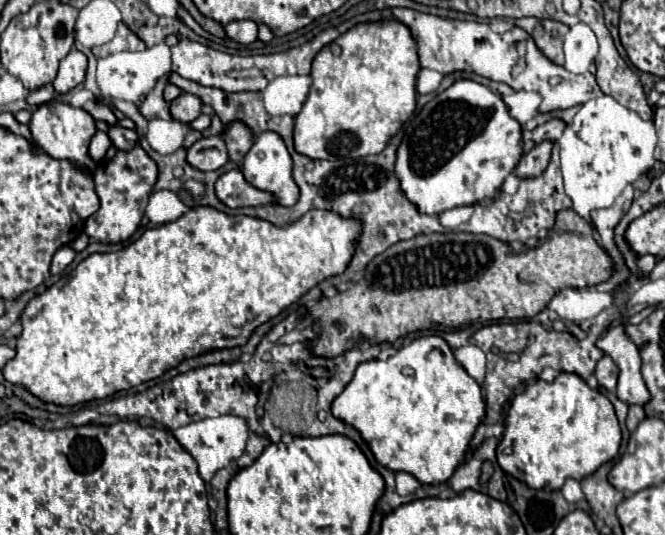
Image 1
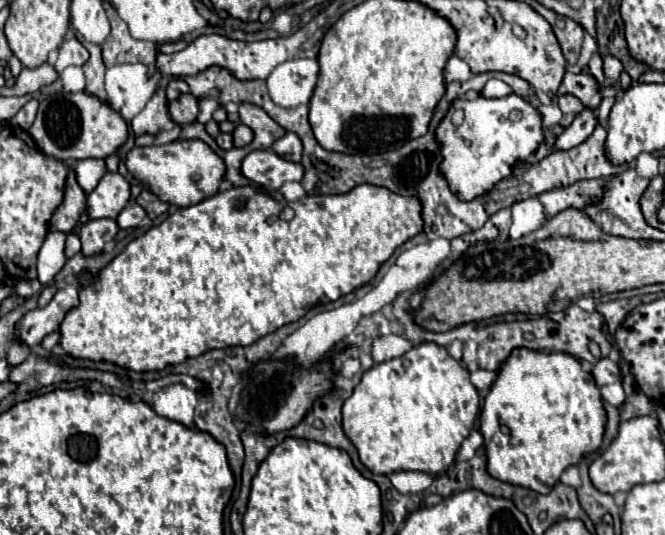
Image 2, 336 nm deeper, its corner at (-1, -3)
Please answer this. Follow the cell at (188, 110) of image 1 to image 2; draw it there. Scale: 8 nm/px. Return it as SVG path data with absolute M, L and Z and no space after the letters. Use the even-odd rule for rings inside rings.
M183 94L169 104L169 114L177 124L191 124L199 114L199 100L193 94Z

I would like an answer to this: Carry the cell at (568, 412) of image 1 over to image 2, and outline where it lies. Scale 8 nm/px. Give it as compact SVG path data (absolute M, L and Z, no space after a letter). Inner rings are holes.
M515 348L497 370L497 378L483 400L479 416L479 432L483 434L487 452L487 472L501 482L531 488L539 494L549 494L565 468L577 464L585 454L591 454L601 446L605 420L607 414L599 388L591 372L585 372L577 358L565 352ZM503 428L509 428L509 436Z

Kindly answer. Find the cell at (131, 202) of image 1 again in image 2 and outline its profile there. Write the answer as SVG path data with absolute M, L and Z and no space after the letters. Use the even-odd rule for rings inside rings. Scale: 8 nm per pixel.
M101 218L101 220L87 220L81 230L79 230L79 238L81 238L81 254L85 256L93 256L99 254L105 246L105 242L113 240L115 234L119 232L119 226L113 218Z

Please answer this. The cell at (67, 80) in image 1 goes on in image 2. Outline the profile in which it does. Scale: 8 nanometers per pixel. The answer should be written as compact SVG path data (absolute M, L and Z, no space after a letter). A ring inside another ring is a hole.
M69 36L59 46L59 58L55 62L55 70L61 72L67 66L83 66L87 58L89 58L89 52L85 50L85 46L75 36Z

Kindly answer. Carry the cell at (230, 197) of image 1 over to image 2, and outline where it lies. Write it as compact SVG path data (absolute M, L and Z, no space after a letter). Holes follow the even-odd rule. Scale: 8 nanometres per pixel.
M271 148L253 150L249 156L245 156L241 172L245 178L253 180L265 190L279 190L285 182L299 182L303 178L301 162L293 164L283 156L277 156L277 152Z

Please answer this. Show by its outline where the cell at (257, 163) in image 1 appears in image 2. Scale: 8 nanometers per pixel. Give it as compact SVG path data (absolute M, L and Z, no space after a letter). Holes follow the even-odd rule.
M287 132L285 136L281 136L273 146L271 146L279 156L291 160L291 162L299 162L301 154L303 154L303 144L301 138L293 132Z

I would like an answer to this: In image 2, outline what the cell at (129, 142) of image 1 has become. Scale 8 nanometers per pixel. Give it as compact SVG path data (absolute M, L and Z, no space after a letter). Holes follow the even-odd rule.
M175 140L171 144L161 144L161 146L135 146L127 154L127 170L149 190L153 192L159 200L175 206L193 206L213 194L219 192L219 184L225 180L225 162L203 142L203 140Z

